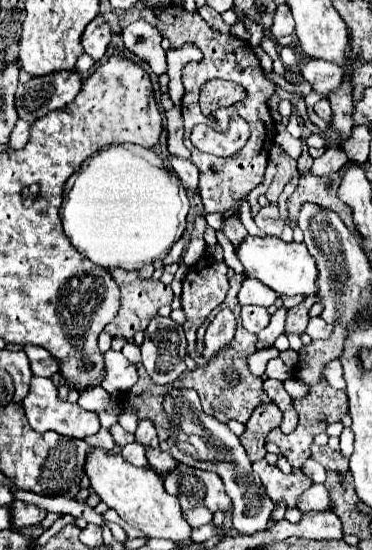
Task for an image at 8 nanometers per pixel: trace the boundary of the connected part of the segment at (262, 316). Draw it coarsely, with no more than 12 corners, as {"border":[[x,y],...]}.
{"border":[[243,306],[245,330],[258,334],[269,324],[263,306]]}

